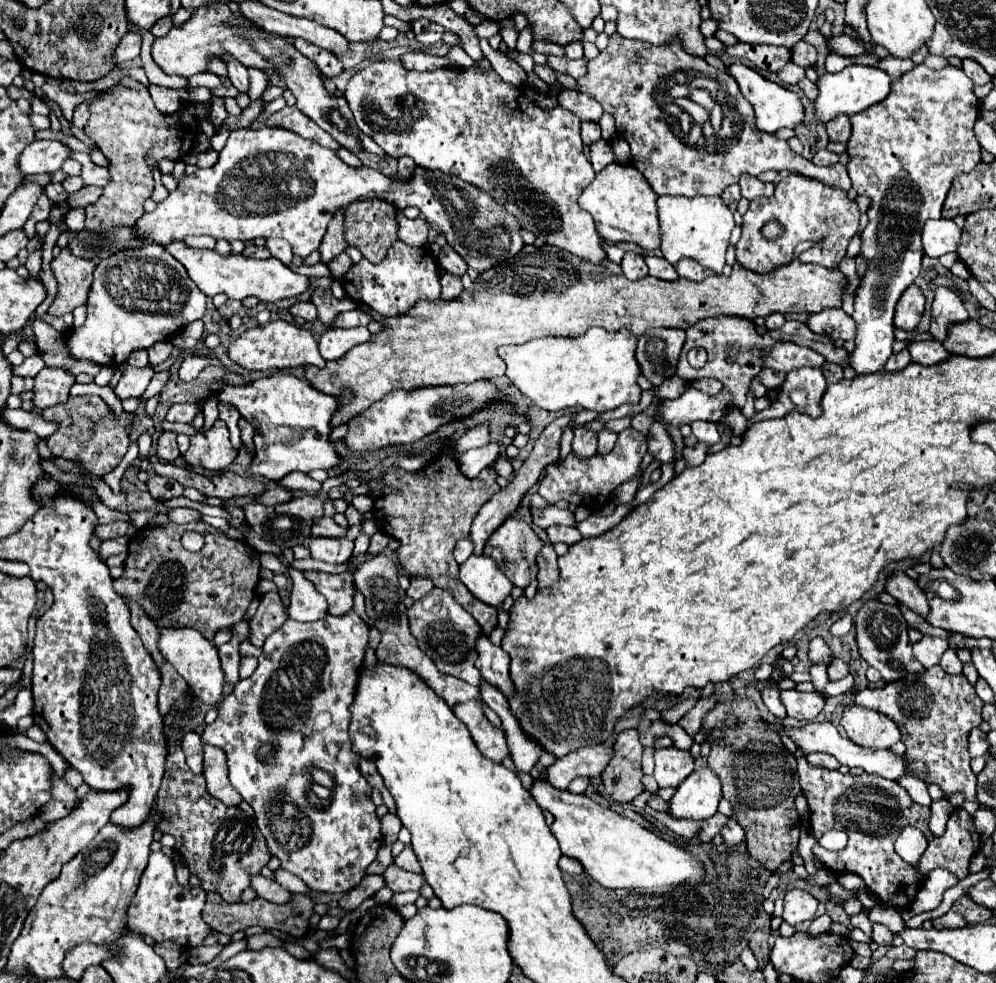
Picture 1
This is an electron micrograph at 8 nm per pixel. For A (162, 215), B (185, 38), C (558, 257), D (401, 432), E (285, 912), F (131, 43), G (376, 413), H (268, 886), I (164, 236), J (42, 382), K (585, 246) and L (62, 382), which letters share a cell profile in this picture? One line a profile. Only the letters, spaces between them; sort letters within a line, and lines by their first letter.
A I
B
C
D G
E
F
H
J L
K

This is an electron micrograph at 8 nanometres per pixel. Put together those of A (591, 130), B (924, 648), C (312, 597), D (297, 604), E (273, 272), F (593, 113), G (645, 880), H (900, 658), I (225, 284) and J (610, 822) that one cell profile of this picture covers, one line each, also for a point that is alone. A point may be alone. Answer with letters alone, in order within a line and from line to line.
A
B
C D
E I
F
G J
H

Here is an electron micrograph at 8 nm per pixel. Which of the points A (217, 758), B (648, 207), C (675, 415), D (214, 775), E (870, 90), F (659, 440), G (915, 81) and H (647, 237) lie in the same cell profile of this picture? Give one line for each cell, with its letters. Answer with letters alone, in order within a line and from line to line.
A D
B H
C
E
F
G

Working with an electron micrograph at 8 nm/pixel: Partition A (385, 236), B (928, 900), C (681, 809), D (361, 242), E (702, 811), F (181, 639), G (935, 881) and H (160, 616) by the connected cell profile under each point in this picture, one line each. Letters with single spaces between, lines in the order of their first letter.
A D
B G
C E
F
H

